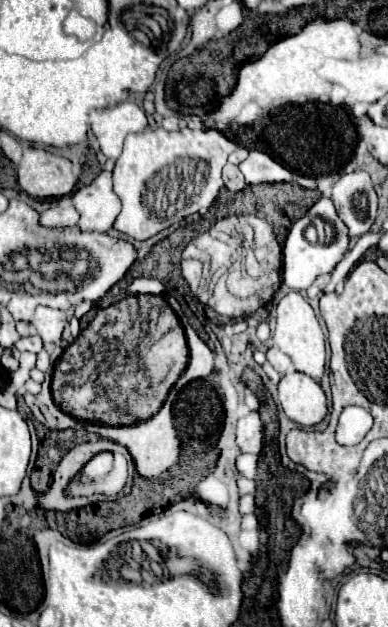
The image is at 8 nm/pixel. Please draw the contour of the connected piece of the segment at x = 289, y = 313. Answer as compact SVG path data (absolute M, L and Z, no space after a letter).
M291 292L287 294L279 304L277 304L277 324L273 332L273 344L291 358L293 366L297 372L303 372L311 376L313 380L321 380L325 372L325 336L321 332L321 326L317 322L317 316L309 302L297 294Z

